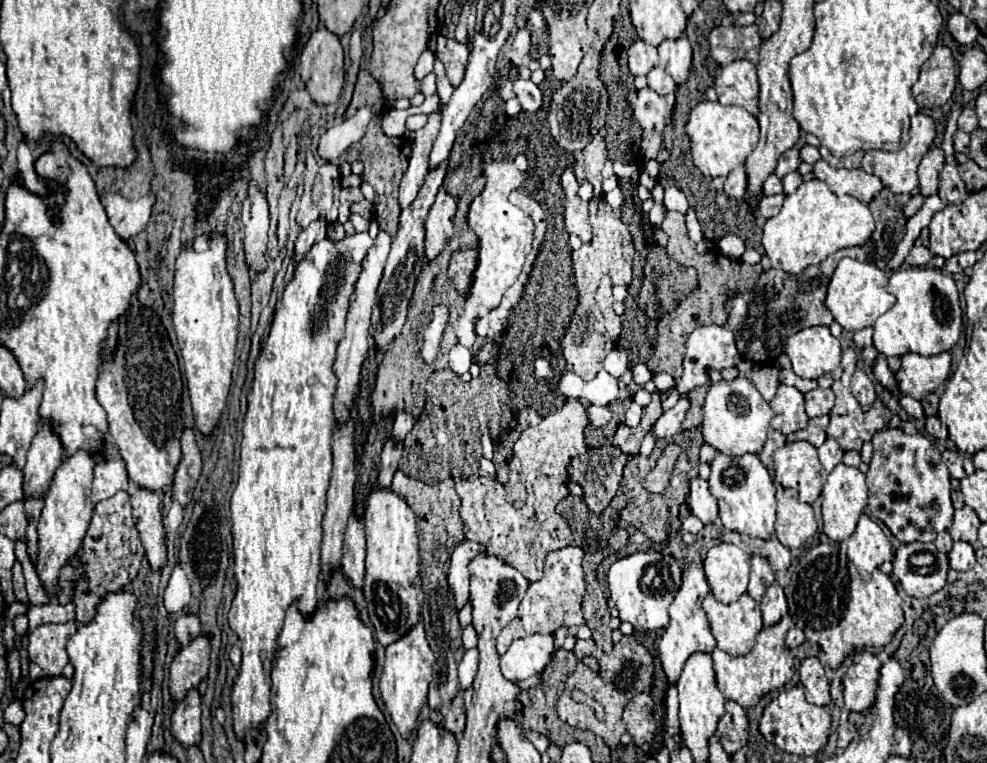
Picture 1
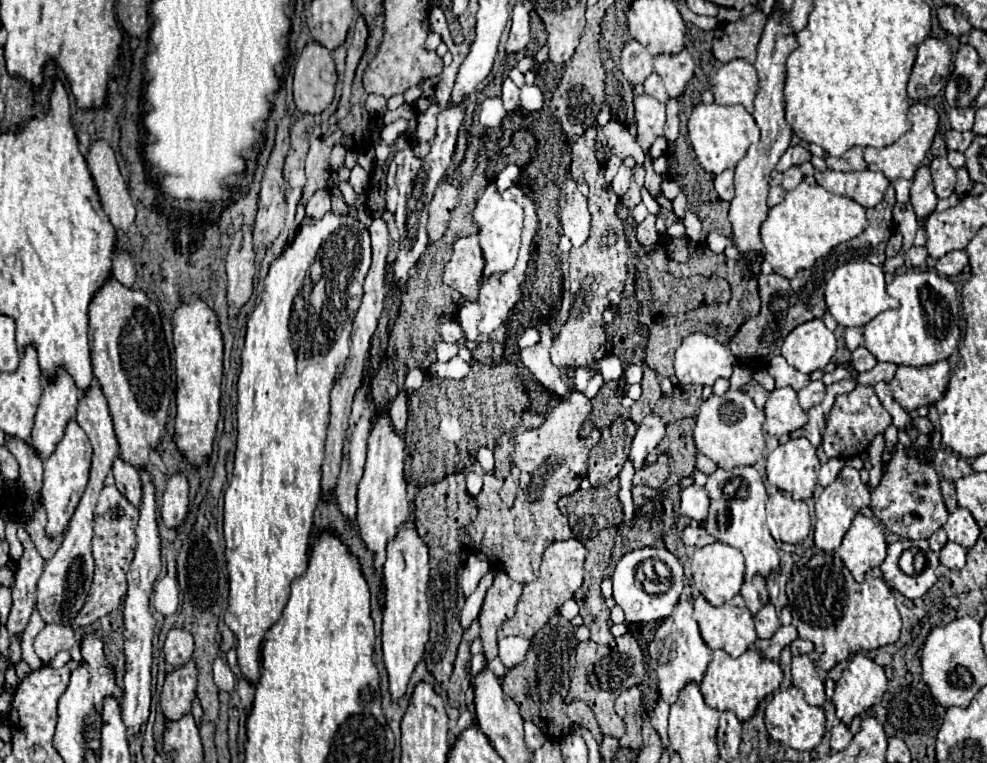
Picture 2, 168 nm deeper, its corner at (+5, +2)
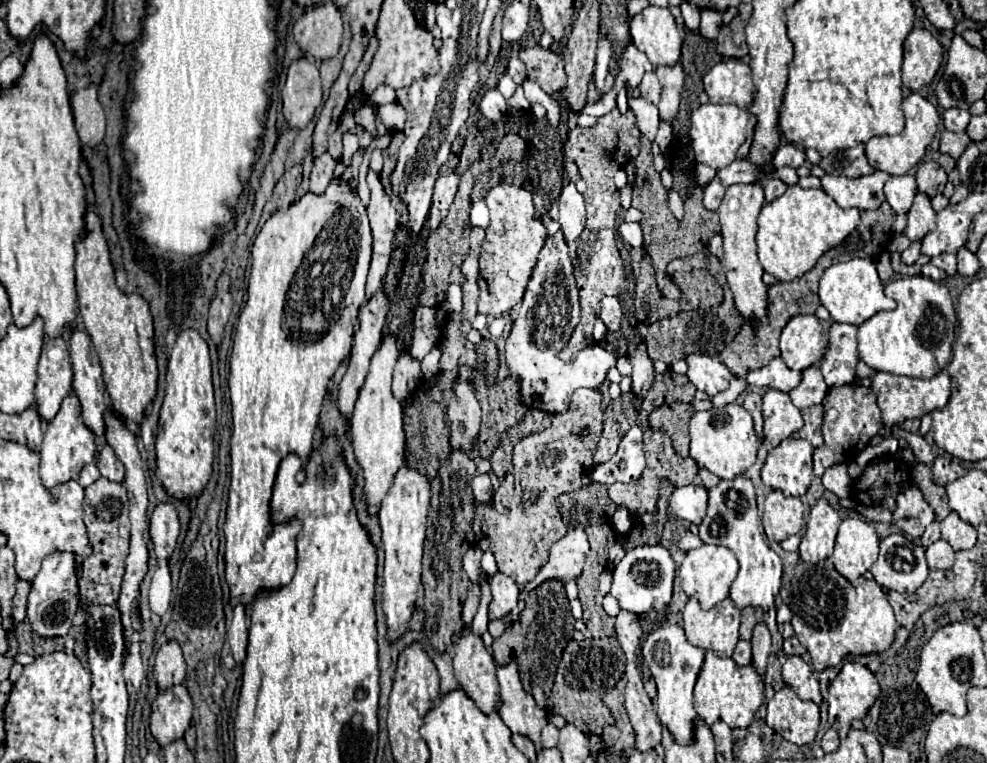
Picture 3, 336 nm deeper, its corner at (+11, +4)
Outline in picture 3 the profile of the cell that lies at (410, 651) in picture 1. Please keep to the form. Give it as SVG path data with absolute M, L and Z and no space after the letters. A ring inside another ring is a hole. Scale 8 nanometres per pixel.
M408 460L396 472L392 486L380 506L380 526L384 540L384 614L388 622L388 638L396 640L408 630L408 622L418 600L420 572L422 572L422 546L426 532L426 514L430 504L430 478L410 466Z

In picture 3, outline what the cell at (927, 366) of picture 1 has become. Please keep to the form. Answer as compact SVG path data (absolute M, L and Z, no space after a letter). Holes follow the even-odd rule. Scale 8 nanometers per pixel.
M876 372L872 376L872 392L878 398L884 426L902 424L908 418L920 418L924 414L930 414L932 410L942 410L950 398L950 376L946 372L940 372L930 380L920 380L908 376L894 376L888 372Z

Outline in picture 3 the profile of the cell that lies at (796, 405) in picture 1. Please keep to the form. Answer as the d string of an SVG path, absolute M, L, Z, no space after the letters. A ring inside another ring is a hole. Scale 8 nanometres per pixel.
M768 390L762 396L762 416L764 416L764 438L772 446L790 438L802 428L802 412L792 404L790 396L780 390Z

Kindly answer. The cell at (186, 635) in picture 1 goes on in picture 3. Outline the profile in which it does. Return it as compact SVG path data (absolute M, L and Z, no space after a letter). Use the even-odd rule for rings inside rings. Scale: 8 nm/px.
M178 642L162 644L162 648L156 654L156 666L154 666L152 674L154 674L154 680L156 680L160 692L184 682L186 664L184 664Z

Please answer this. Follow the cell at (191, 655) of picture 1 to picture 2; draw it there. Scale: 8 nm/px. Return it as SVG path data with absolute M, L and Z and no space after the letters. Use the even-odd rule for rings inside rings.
M190 660L182 668L174 668L164 682L164 690L160 694L160 706L166 720L178 720L186 712L190 712L190 702L196 696L196 680L198 670Z

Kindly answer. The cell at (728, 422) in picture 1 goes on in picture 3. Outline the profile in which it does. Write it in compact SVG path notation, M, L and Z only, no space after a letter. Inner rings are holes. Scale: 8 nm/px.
M738 404L696 412L690 420L690 438L690 456L696 460L696 464L722 480L732 480L744 474L754 464L756 452L760 448L760 440L752 426L752 416Z

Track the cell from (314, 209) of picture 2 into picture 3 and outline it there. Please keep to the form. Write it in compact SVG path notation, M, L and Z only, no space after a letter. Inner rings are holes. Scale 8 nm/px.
M324 152L320 158L314 158L314 168L310 174L310 192L322 194L326 190L326 186L332 180L334 166L336 166L336 160L328 152Z

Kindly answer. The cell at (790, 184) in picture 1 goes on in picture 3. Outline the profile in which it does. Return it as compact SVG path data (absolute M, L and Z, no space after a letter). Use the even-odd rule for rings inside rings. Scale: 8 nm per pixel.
M790 166L778 168L778 170L776 170L776 176L778 176L784 184L788 184L788 186L792 186L792 184L796 184L796 182L798 182L798 174L796 174L796 170L794 170L794 168L790 168Z

